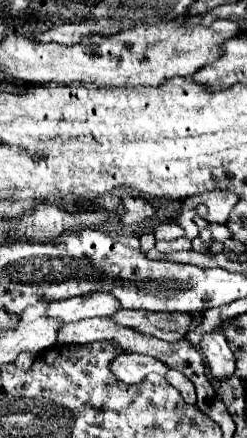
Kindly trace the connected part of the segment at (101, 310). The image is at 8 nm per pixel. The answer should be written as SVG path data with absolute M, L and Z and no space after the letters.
M91 292L85 296L75 296L59 302L51 302L47 308L47 316L61 322L79 322L83 318L93 318L93 316L113 316L119 312L121 304L113 294L107 292Z

